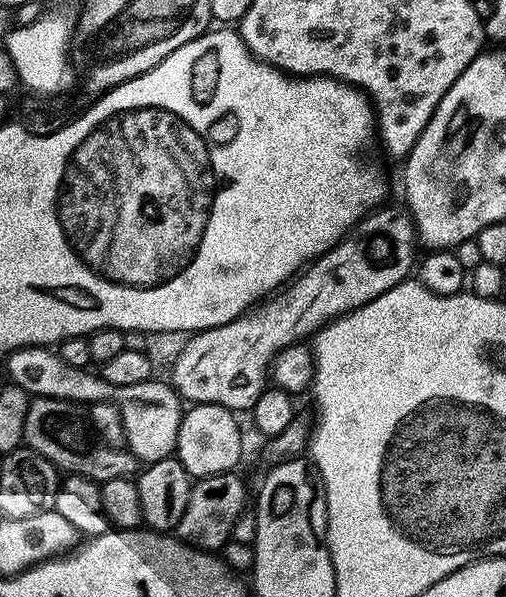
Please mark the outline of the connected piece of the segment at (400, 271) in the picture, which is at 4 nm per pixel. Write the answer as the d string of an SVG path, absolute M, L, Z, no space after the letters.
M379 206L369 212L331 251L319 255L293 280L284 295L277 296L278 300L266 307L259 306L230 323L191 334L184 347L179 350L179 356L176 357L168 374L169 382L179 396L190 405L215 403L226 406L235 413L249 411L254 408L256 401L268 386L270 364L274 362L278 352L293 343L309 340L333 319L339 319L349 311L360 309L368 305L368 301L388 293L388 289L407 282L416 267L414 221L401 206L386 206Z

